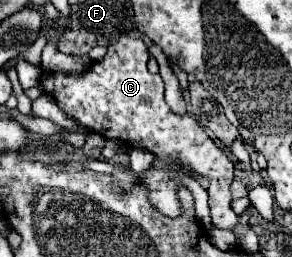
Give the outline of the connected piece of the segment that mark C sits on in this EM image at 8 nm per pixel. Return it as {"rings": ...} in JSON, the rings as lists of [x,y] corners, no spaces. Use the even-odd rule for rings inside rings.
{"rings":[[[123,35],[115,45],[107,47],[107,53],[101,61],[93,61],[83,73],[43,73],[41,87],[45,95],[75,119],[79,125],[89,131],[125,143],[129,147],[147,149],[155,157],[173,157],[181,165],[195,171],[201,179],[207,181],[211,221],[219,229],[237,227],[237,215],[231,211],[231,181],[233,181],[233,163],[227,155],[213,143],[209,133],[197,125],[191,115],[177,115],[169,109],[163,95],[163,79],[147,71],[149,51],[141,37]]]}

